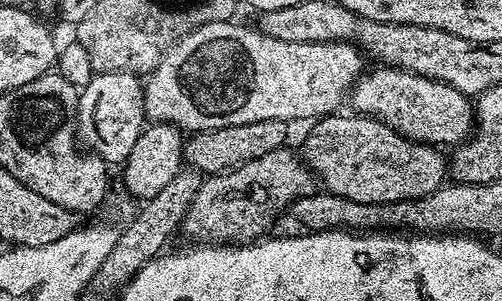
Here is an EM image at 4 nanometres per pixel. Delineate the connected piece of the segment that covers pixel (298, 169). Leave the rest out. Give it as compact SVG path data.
M290 148L274 150L265 156L257 156L257 160L249 160L249 164L241 164L236 170L225 174L213 174L204 177L201 188L197 188L197 196L193 196L193 204L189 204L189 212L183 218L182 233L188 234L195 244L246 244L257 242L268 233L267 230L279 218L279 213L286 211L292 202L316 193L317 179L307 169L306 162L298 153Z

